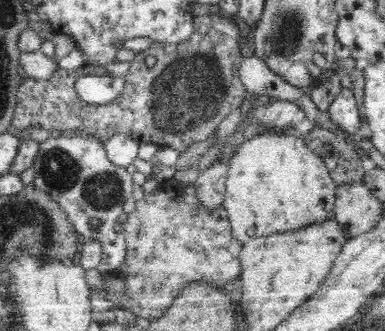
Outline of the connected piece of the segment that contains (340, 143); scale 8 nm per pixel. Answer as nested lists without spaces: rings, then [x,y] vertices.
[[[318,126],[310,130],[304,139],[324,160],[337,185],[363,180],[368,165],[362,161],[360,152],[348,143],[346,137]]]

